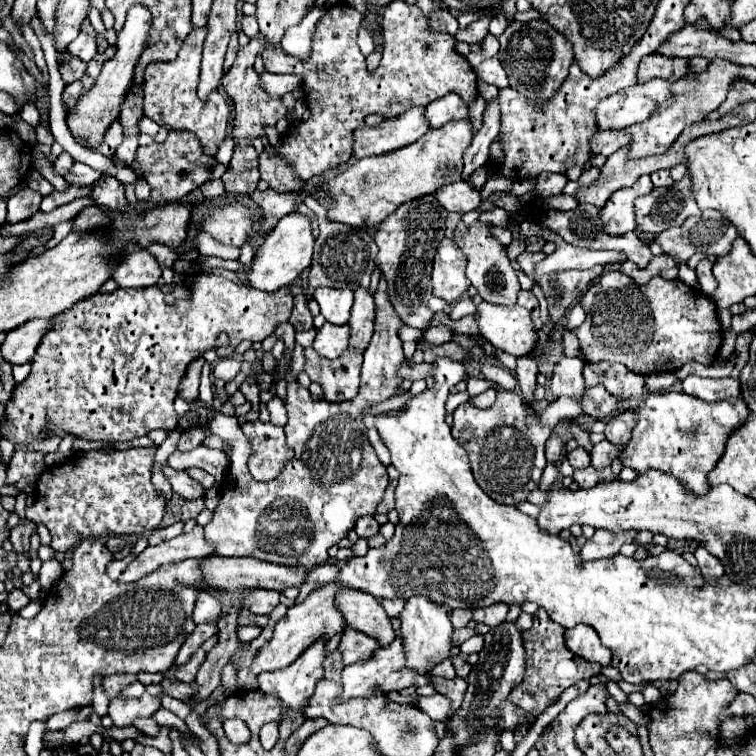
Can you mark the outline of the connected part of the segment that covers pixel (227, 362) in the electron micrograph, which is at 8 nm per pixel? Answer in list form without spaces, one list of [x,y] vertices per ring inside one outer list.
[[[221,359],[221,361],[217,361],[217,365],[213,367],[213,375],[215,375],[217,379],[223,379],[223,381],[235,379],[237,373],[239,373],[239,361],[237,361],[237,359]]]

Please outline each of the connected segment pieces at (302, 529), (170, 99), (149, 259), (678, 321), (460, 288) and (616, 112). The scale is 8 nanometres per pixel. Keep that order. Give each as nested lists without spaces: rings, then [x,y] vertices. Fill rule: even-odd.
[[[379,281],[377,293],[373,295],[375,299],[375,331],[371,337],[371,343],[365,351],[363,357],[363,369],[361,369],[361,389],[355,399],[351,401],[341,401],[341,403],[327,403],[325,399],[315,401],[309,393],[309,389],[301,387],[297,379],[289,373],[291,371],[291,353],[295,349],[295,329],[291,323],[279,325],[274,331],[275,337],[285,343],[285,381],[287,381],[287,397],[285,397],[285,409],[289,413],[289,421],[285,425],[285,435],[287,435],[287,447],[293,449],[293,459],[285,463],[283,471],[269,483],[257,483],[251,479],[251,473],[247,469],[246,458],[251,453],[251,444],[241,431],[237,417],[227,417],[213,406],[213,419],[209,423],[209,431],[219,435],[229,449],[227,449],[228,459],[231,459],[231,467],[225,481],[221,483],[221,499],[217,509],[213,511],[213,521],[205,525],[205,537],[207,541],[215,543],[215,555],[223,557],[253,557],[261,559],[267,563],[275,565],[285,565],[285,567],[307,567],[309,571],[315,565],[323,565],[329,555],[329,547],[335,545],[339,539],[343,539],[357,523],[359,517],[363,515],[375,515],[377,505],[383,499],[385,487],[389,483],[387,469],[377,469],[379,461],[375,455],[375,449],[371,447],[367,435],[365,435],[365,425],[361,423],[363,409],[385,401],[393,397],[399,389],[403,379],[397,377],[397,369],[403,361],[403,349],[401,349],[401,339],[397,335],[397,329],[401,327],[401,319],[397,313],[393,313],[393,305],[389,305],[389,297],[385,293],[385,281]]]
[[[193,29],[193,33],[185,39],[185,45],[179,49],[177,59],[169,63],[153,63],[145,69],[145,85],[143,85],[143,115],[157,121],[167,131],[191,131],[195,133],[201,151],[213,157],[219,149],[219,143],[227,137],[229,123],[229,105],[221,91],[211,93],[207,101],[197,97],[199,85],[199,67],[201,55],[199,45],[205,41],[207,29]]]
[[[133,251],[113,271],[113,279],[121,287],[149,287],[157,285],[161,277],[161,265],[149,251]]]
[[[605,271],[599,277],[599,281],[593,283],[589,291],[583,295],[581,305],[587,311],[587,319],[573,333],[577,335],[581,351],[589,363],[599,361],[623,363],[633,373],[653,375],[653,373],[673,373],[687,361],[711,365],[717,359],[723,331],[717,317],[715,301],[703,297],[701,291],[685,285],[681,279],[669,281],[657,275],[647,285],[635,285],[631,277],[623,275],[621,271]]]
[[[443,239],[433,259],[433,295],[445,299],[447,303],[457,301],[471,287],[465,277],[465,265],[467,257],[457,243]]]
[[[649,81],[623,89],[597,105],[597,129],[623,129],[637,121],[645,121],[657,107],[657,101],[669,93],[671,81]]]

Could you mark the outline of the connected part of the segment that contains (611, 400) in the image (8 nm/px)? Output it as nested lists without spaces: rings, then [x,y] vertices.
[[[595,385],[583,393],[583,413],[595,419],[603,419],[611,415],[613,411],[619,411],[619,397],[611,395],[603,385]]]

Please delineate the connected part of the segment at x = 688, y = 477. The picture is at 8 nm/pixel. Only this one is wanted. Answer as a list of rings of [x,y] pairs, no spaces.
[[[683,392],[647,393],[645,401],[637,407],[633,437],[619,459],[623,467],[635,469],[635,473],[647,473],[651,469],[669,473],[701,497],[709,491],[707,473],[725,453],[729,435],[739,429],[747,417],[749,409],[741,399],[735,403],[707,403]]]

